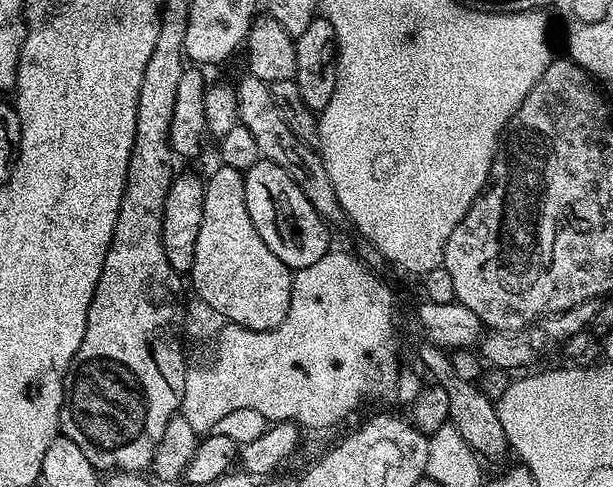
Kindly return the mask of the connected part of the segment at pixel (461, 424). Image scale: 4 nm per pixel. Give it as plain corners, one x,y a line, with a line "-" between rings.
423,341
418,350
418,362
426,369
426,374
433,385
444,388
448,392
449,425
454,426
456,432
471,446
483,463
502,462
508,455
510,445
504,436
504,428
500,428
498,407
489,398
478,382
460,380
450,363
450,354
441,346
434,346
431,342

